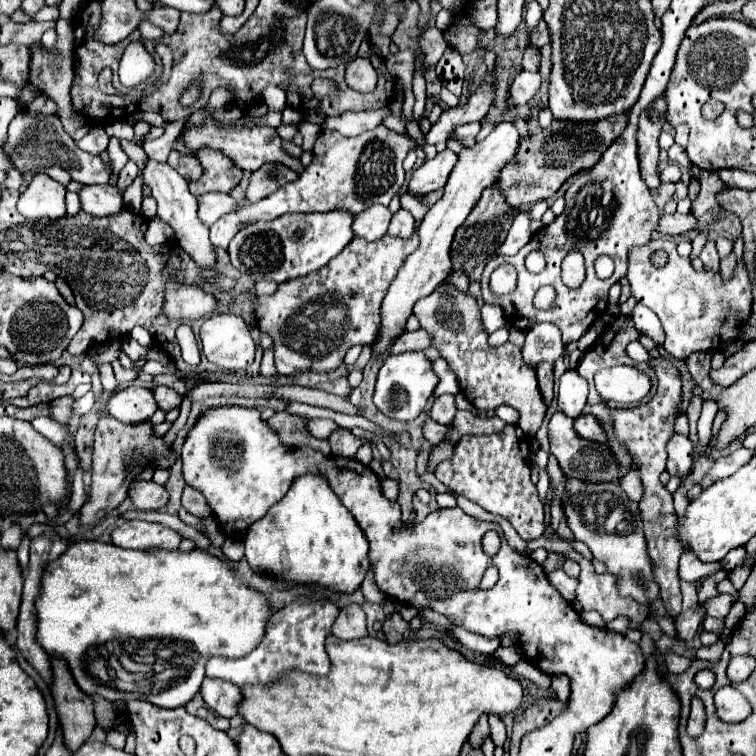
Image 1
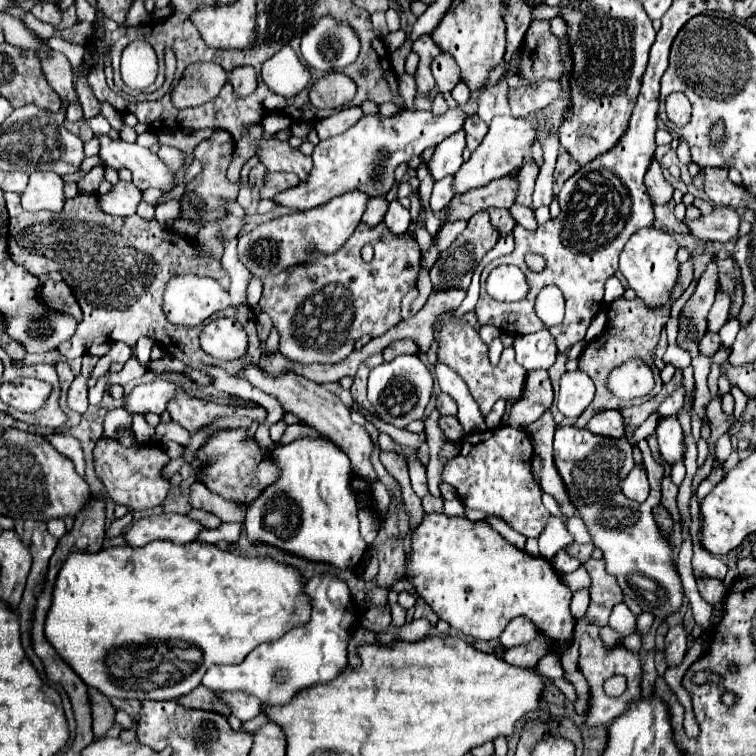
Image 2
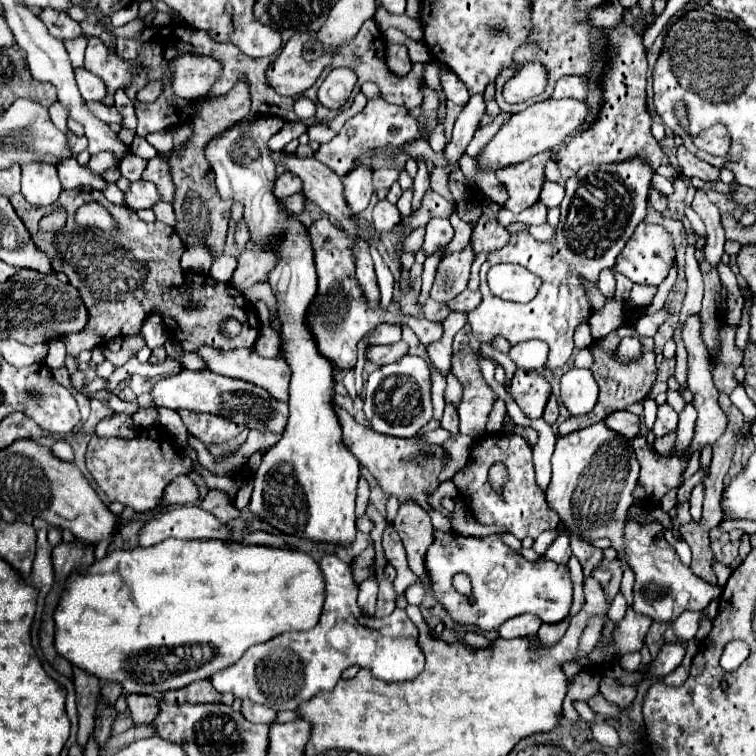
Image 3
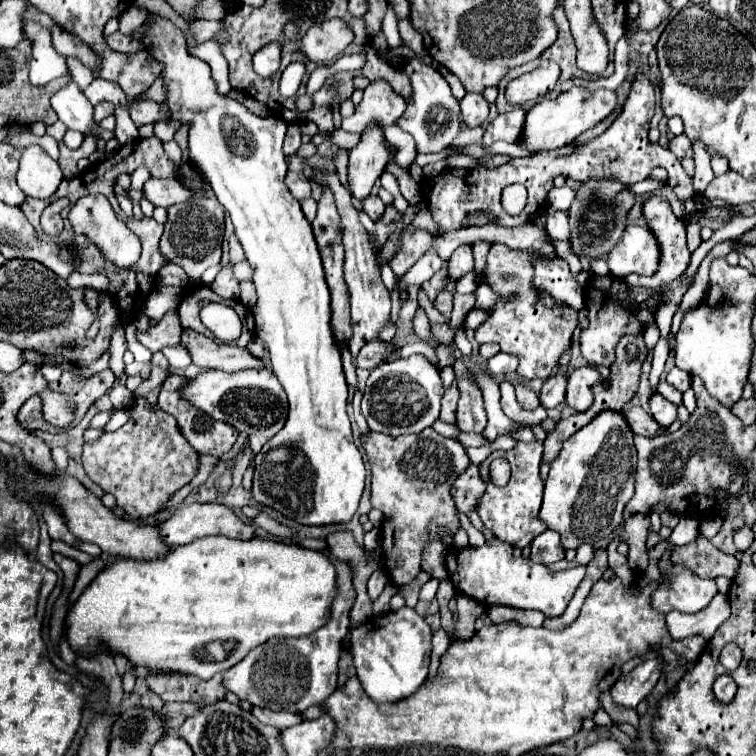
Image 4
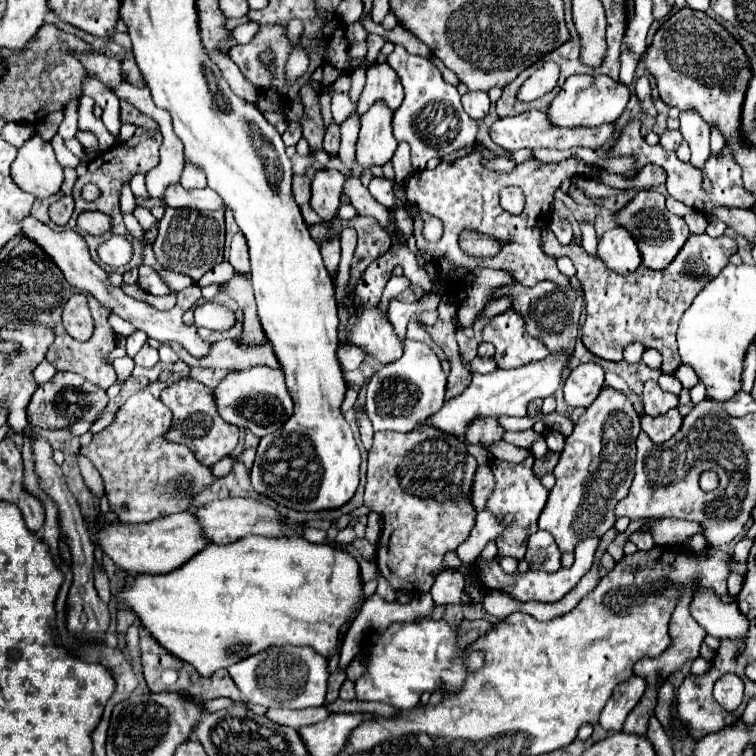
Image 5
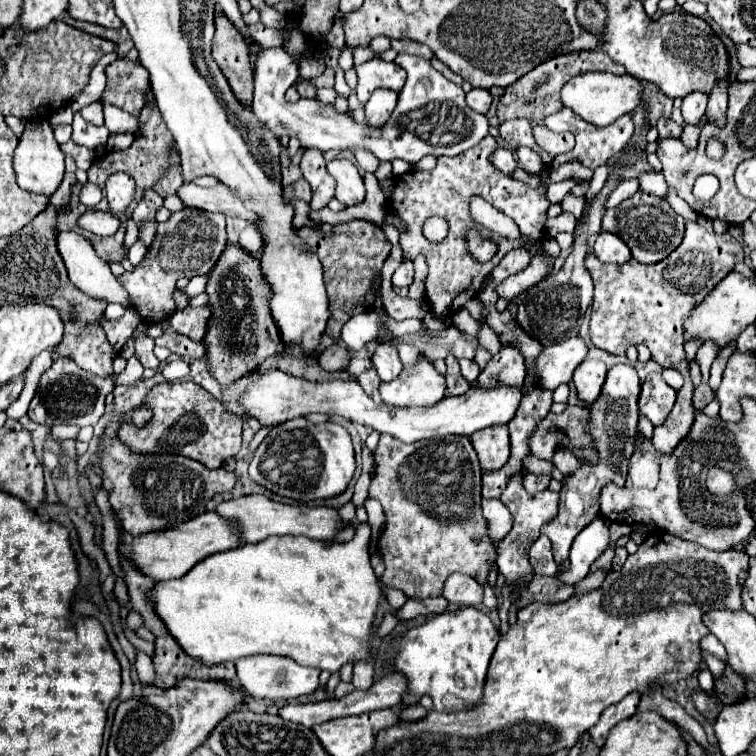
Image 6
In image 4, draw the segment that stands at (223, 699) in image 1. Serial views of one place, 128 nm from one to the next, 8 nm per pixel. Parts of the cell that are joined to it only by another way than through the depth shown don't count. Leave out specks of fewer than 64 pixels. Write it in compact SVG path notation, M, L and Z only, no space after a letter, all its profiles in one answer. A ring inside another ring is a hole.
M252 708L252 714L264 722L264 724L270 724L270 726L276 726L278 730L284 730L284 728L290 728L290 726L296 726L300 724L304 718L302 714L294 714L294 712L268 712L268 708Z

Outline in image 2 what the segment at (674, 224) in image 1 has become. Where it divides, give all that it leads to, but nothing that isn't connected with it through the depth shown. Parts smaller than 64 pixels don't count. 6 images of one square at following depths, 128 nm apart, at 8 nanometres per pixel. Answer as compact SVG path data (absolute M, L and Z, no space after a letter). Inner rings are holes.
M716 206L712 214L700 216L694 222L686 222L690 232L700 240L714 240L714 242L728 242L738 238L738 214L734 208Z

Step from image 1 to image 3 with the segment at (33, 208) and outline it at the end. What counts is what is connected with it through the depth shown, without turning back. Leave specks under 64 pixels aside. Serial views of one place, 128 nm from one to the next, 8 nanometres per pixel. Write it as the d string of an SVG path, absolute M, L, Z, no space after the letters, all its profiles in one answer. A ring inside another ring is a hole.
M28 162L22 168L22 194L30 204L48 206L62 192L56 168L48 162Z

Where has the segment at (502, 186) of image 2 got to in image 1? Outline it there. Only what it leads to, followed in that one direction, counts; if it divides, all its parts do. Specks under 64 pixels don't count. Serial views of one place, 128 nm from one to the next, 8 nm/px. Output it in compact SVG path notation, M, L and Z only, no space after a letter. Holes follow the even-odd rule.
M534 108L528 120L528 128L532 134L530 140L522 140L520 152L516 152L516 160L512 160L512 164L508 164L508 168L500 172L500 178L496 182L498 190L506 198L506 204L512 208L550 198L566 182L566 178L582 168L590 168L592 164L596 164L596 160L600 160L600 152L604 152L604 148L612 144L612 140L624 130L624 120L628 120L628 116L620 116L620 120L580 124L580 128L576 128L576 124L560 124L558 120L554 120L554 128L540 130L536 114L538 110Z

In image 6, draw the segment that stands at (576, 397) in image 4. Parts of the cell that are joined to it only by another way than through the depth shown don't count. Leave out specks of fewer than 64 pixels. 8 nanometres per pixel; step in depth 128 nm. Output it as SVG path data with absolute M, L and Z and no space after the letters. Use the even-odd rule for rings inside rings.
M584 360L574 372L574 388L578 390L578 398L586 404L592 404L604 386L606 380L606 364L602 360Z

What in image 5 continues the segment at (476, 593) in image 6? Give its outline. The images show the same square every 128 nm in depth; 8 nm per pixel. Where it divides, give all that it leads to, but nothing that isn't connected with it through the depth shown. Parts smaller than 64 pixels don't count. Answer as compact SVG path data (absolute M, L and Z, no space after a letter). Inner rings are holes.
M448 570L436 576L436 584L430 590L436 604L462 604L464 576L458 570Z

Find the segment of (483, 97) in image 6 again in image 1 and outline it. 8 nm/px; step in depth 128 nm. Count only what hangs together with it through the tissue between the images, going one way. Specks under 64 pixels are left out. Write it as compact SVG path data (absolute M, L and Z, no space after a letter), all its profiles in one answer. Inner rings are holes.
M446 148L444 152L438 152L436 158L424 162L420 168L414 170L412 180L408 184L408 190L414 194L428 194L432 190L438 190L446 184L452 168L458 162L458 154Z

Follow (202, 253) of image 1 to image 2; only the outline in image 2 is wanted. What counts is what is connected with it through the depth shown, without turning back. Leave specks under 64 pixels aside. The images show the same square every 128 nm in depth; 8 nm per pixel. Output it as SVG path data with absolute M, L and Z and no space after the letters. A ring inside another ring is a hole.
M96 134L96 138L100 142L102 162L114 170L130 168L132 182L140 190L162 188L164 192L170 192L174 188L174 172L170 172L148 148L142 148L136 142L124 142L122 138L114 140L108 134Z

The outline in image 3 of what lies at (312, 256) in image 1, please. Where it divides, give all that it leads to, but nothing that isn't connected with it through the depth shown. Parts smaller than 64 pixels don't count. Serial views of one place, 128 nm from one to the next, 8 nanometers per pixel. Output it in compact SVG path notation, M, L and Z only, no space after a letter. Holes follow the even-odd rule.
M358 164L354 170L350 170L344 176L344 196L352 208L354 214L360 214L366 210L370 198L372 198L372 168L366 164Z

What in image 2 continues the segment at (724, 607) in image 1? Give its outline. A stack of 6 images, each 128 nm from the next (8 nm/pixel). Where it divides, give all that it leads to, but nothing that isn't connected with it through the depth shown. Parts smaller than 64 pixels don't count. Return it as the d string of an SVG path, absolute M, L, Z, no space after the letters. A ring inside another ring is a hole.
M696 578L700 596L708 602L708 604L718 604L720 600L724 600L724 584L716 578Z

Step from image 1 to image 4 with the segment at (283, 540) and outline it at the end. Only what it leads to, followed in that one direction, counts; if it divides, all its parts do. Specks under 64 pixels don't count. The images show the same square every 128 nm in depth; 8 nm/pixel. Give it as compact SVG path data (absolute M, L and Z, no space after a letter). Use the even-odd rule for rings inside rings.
M156 16L156 20L148 22L140 42L162 66L160 76L166 88L166 106L170 110L170 116L188 126L190 162L206 176L216 198L228 210L236 228L236 236L254 270L252 282L256 286L258 302L252 308L252 314L256 320L256 336L266 344L270 364L290 402L290 412L284 428L256 454L252 494L260 504L272 506L286 518L292 518L300 524L322 526L332 522L348 522L358 508L364 490L366 470L362 454L354 444L350 420L346 414L348 384L342 372L340 348L336 348L336 336L330 324L330 290L324 278L322 260L312 234L312 226L304 218L300 202L288 192L288 186L284 182L288 172L286 156L282 152L286 122L276 116L260 118L238 100L230 98L228 94L220 94L216 90L210 66L188 52L184 34L180 34L180 28L176 28L168 18Z

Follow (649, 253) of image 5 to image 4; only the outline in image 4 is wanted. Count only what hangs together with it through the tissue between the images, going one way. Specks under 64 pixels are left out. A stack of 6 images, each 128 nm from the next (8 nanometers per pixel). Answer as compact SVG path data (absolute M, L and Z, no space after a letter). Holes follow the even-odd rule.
M652 194L644 206L642 206L642 218L646 222L646 226L650 228L650 232L654 234L656 242L658 242L658 250L660 250L660 262L658 262L658 270L652 276L639 276L630 274L624 280L627 284L640 284L644 288L658 288L660 284L666 284L668 280L674 280L678 276L682 276L682 272L688 268L690 262L690 250L686 246L686 224L674 216L668 200L664 196Z

